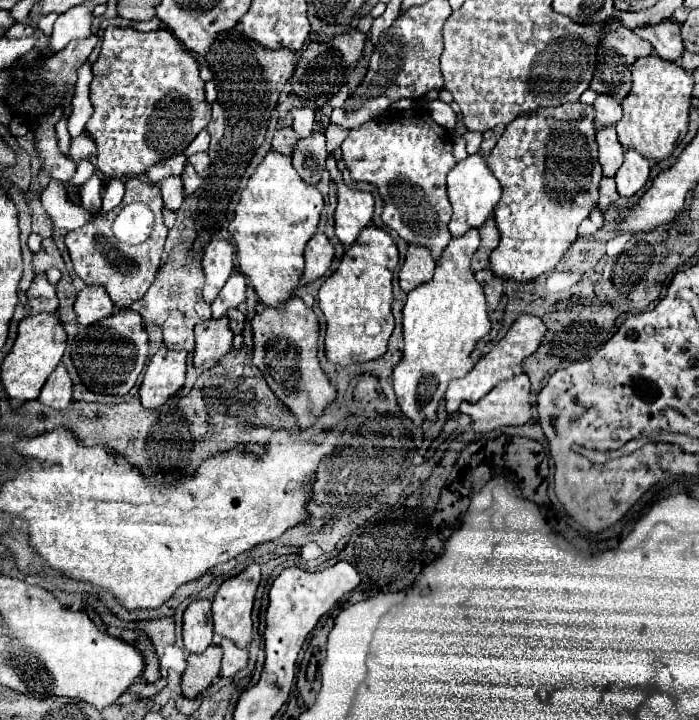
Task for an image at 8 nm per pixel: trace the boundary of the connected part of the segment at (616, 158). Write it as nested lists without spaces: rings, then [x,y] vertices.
[[[615,128],[597,130],[597,144],[599,144],[599,162],[603,166],[603,176],[613,178],[619,166],[623,164],[623,148],[617,140]]]

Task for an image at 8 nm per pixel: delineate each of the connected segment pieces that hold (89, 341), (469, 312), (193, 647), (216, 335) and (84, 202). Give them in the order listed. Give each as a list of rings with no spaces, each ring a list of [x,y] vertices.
[[[123,310],[107,320],[99,320],[99,324],[81,328],[71,344],[71,360],[87,390],[123,396],[135,386],[137,376],[145,366],[147,350],[147,332],[141,324],[141,316],[131,310]]]
[[[475,228],[471,232],[467,232],[467,236],[453,238],[451,244],[443,252],[441,264],[435,268],[433,280],[411,290],[411,294],[407,294],[407,302],[403,308],[405,348],[403,348],[403,358],[393,368],[393,388],[395,388],[395,396],[397,396],[397,404],[399,404],[401,412],[407,418],[411,418],[415,426],[423,426],[425,420],[429,420],[429,422],[437,420],[437,408],[447,390],[449,380],[461,378],[469,372],[469,368],[477,362],[471,358],[477,342],[491,330],[483,288],[475,280],[475,276],[469,268],[471,256],[475,254],[477,248],[479,248],[479,232]]]
[[[195,600],[189,604],[183,616],[183,640],[185,650],[193,654],[201,654],[213,644],[211,600]]]
[[[205,320],[195,326],[195,352],[193,364],[199,368],[207,362],[219,362],[233,344],[233,332],[229,328],[229,320]]]
[[[93,174],[87,182],[79,186],[79,196],[81,196],[81,206],[87,210],[101,210],[101,180],[97,174]]]

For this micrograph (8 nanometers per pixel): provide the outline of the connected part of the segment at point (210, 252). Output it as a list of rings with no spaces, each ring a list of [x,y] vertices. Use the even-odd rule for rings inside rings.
[[[223,238],[211,240],[211,244],[205,248],[205,254],[203,254],[203,274],[205,274],[203,300],[205,302],[211,304],[217,298],[231,272],[233,272],[233,246]]]

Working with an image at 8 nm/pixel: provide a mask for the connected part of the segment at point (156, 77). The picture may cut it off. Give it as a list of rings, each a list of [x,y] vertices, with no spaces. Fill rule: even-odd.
[[[109,26],[103,34],[103,48],[99,54],[99,60],[93,64],[93,82],[91,82],[91,104],[93,104],[93,114],[87,122],[87,132],[91,134],[91,138],[97,144],[97,170],[107,176],[107,178],[123,178],[123,176],[139,176],[145,174],[153,164],[173,156],[173,154],[183,154],[183,150],[193,142],[193,138],[207,128],[207,124],[211,122],[211,106],[205,102],[205,82],[199,78],[199,64],[195,62],[195,58],[191,56],[191,52],[187,52],[179,40],[175,36],[171,36],[169,30],[151,30],[151,32],[137,32],[135,28],[115,28]]]

